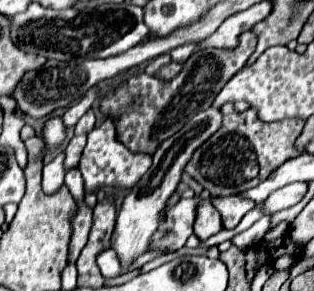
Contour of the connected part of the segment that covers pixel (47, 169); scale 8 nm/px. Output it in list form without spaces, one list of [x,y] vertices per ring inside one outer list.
[[[60,152],[54,160],[50,160],[44,166],[44,176],[42,176],[42,188],[46,194],[56,192],[64,184],[64,152]]]

